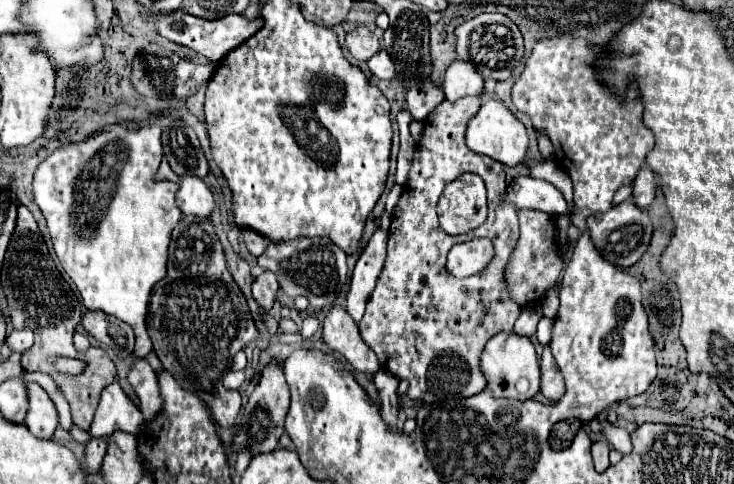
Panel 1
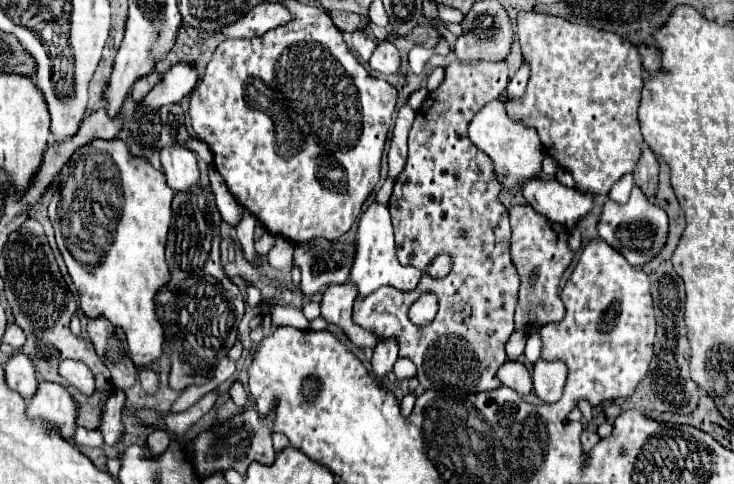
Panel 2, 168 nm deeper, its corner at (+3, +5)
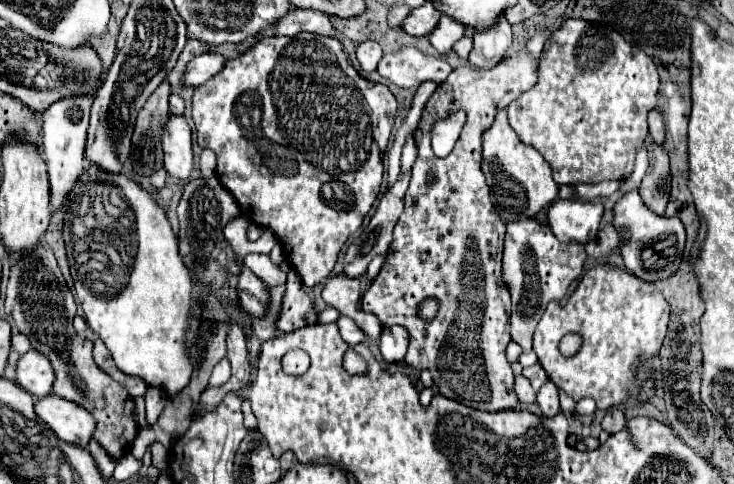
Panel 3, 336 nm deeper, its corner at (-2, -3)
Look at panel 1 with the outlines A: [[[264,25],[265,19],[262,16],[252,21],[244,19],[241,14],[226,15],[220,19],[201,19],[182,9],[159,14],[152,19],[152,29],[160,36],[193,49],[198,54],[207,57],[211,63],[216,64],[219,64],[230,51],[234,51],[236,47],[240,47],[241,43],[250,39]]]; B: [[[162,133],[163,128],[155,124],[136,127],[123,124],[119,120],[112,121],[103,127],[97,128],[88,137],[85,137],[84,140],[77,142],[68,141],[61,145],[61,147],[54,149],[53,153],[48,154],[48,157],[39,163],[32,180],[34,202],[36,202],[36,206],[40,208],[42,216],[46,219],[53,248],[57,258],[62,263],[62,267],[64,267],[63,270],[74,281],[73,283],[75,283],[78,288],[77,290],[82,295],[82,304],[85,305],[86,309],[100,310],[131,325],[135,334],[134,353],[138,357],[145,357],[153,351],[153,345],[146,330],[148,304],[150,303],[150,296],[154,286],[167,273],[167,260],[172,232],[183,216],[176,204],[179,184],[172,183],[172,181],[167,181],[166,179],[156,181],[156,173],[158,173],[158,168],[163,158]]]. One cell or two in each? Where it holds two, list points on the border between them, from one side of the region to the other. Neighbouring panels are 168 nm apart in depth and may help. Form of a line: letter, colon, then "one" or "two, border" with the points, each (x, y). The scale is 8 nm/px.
A: one
B: one

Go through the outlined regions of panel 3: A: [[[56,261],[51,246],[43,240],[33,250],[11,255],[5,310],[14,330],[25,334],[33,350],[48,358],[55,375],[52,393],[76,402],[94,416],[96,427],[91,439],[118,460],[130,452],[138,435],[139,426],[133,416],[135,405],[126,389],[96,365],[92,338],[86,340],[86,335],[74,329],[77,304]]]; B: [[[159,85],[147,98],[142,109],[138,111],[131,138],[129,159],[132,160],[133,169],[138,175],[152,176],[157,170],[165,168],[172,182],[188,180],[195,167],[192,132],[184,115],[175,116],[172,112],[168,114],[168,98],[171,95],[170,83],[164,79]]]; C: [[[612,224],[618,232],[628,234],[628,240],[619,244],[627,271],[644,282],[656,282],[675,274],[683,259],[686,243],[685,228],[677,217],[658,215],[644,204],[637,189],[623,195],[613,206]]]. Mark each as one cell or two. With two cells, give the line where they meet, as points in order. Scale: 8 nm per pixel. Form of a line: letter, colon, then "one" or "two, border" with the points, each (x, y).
A: one
B: two, border (172, 114), (164, 122), (161, 135), (163, 167)
C: one

